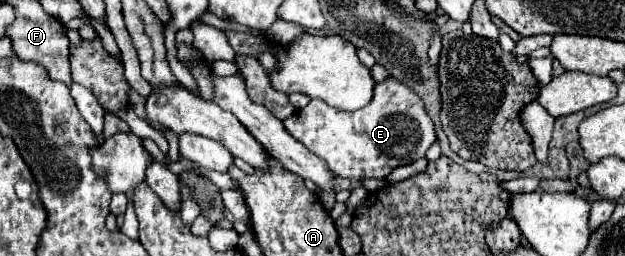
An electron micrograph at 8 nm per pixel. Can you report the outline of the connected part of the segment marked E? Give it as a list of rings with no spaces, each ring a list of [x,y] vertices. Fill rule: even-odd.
[[[390,76],[382,84],[376,84],[372,102],[360,110],[346,112],[328,106],[324,100],[310,100],[306,108],[282,120],[282,124],[310,152],[324,158],[332,172],[358,180],[382,180],[394,168],[424,158],[426,150],[436,142],[434,124],[422,100],[408,86]]]

